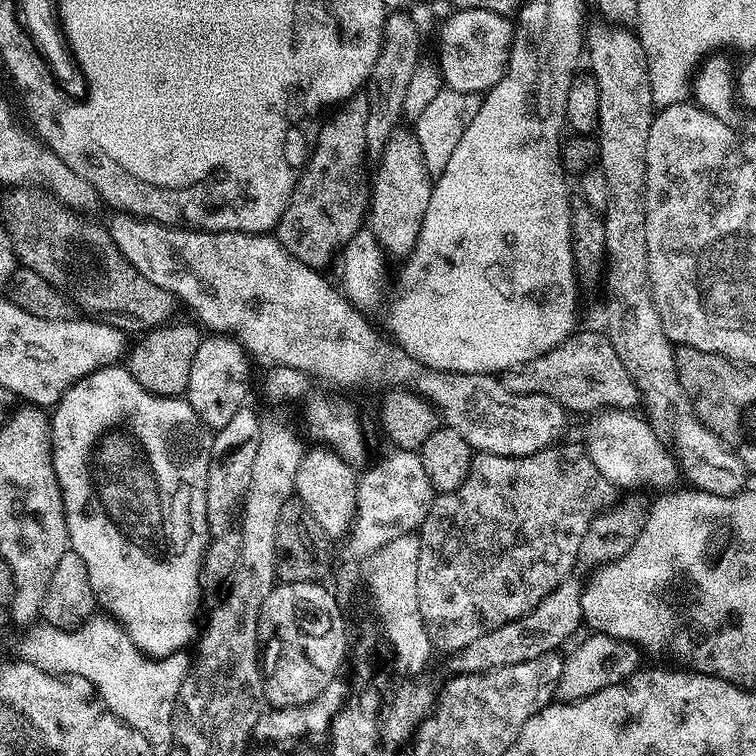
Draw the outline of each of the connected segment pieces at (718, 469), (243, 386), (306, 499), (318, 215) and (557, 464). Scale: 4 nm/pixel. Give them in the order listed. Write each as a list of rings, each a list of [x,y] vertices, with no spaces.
[[[601,22],[602,24],[589,23],[586,28],[586,64],[592,73],[592,77],[598,82],[598,94],[600,95],[600,105],[598,106],[598,114],[600,115],[600,126],[598,129],[598,139],[600,141],[600,158],[598,161],[599,171],[604,173],[606,178],[606,186],[608,187],[608,207],[603,209],[602,219],[604,221],[604,229],[606,230],[606,246],[604,247],[604,255],[606,257],[606,271],[602,276],[602,289],[604,288],[604,325],[602,331],[606,338],[610,338],[610,346],[614,346],[614,351],[618,353],[618,358],[622,358],[622,366],[626,366],[626,370],[630,374],[630,378],[634,378],[637,390],[640,391],[643,411],[646,413],[648,425],[654,430],[654,434],[672,453],[676,460],[676,467],[680,470],[680,475],[686,481],[689,480],[691,487],[697,492],[709,492],[710,494],[718,494],[719,496],[735,495],[745,487],[744,476],[746,477],[746,469],[744,464],[737,458],[736,453],[731,448],[725,446],[722,441],[710,431],[710,429],[698,419],[696,412],[692,409],[692,403],[688,401],[688,396],[682,390],[682,382],[678,382],[678,370],[676,369],[676,354],[674,345],[669,340],[666,330],[662,330],[662,318],[656,309],[656,303],[652,297],[652,287],[648,281],[648,251],[646,250],[646,138],[650,134],[650,126],[654,115],[654,105],[652,103],[652,87],[650,86],[650,78],[648,77],[648,63],[646,62],[646,50],[642,46],[640,37],[636,35],[631,27],[621,26],[613,22]]]
[[[208,334],[201,339],[198,354],[190,362],[190,382],[186,399],[194,414],[209,430],[226,426],[238,410],[245,407],[248,396],[249,353],[228,334]]]
[[[327,446],[309,447],[304,453],[296,475],[295,495],[310,510],[310,514],[322,526],[322,530],[330,538],[347,537],[352,530],[352,522],[356,519],[356,481],[358,472],[353,465],[333,452]]]
[[[357,94],[331,113],[332,120],[321,123],[316,147],[300,173],[300,181],[282,218],[276,223],[274,235],[281,246],[311,268],[324,270],[335,256],[337,259],[343,253],[350,238],[365,227],[370,211],[370,176],[364,173],[364,160],[368,156],[367,113],[367,95]]]
[[[559,444],[543,448],[542,451],[529,456],[499,456],[489,452],[476,452],[472,457],[472,468],[468,471],[466,482],[462,482],[462,486],[458,486],[458,490],[439,493],[433,499],[430,510],[418,529],[420,538],[418,546],[418,610],[422,610],[422,622],[426,626],[426,634],[437,653],[459,653],[461,648],[470,645],[470,642],[481,637],[482,634],[493,631],[504,623],[522,618],[534,610],[556,587],[573,575],[571,574],[572,567],[576,564],[576,558],[578,559],[581,555],[580,543],[587,534],[592,517],[605,507],[604,499],[608,496],[610,485],[598,470],[598,466],[594,466],[591,456],[581,445],[579,448],[576,444]]]

